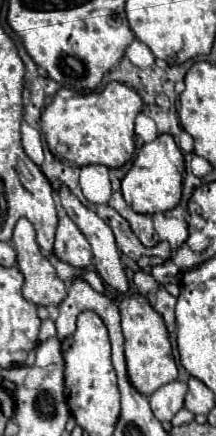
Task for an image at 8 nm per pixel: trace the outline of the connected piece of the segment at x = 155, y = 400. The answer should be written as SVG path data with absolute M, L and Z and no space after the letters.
M170 382L162 388L158 388L148 400L152 406L152 412L158 420L172 420L174 414L184 406L184 394L186 394L188 386L184 382Z

